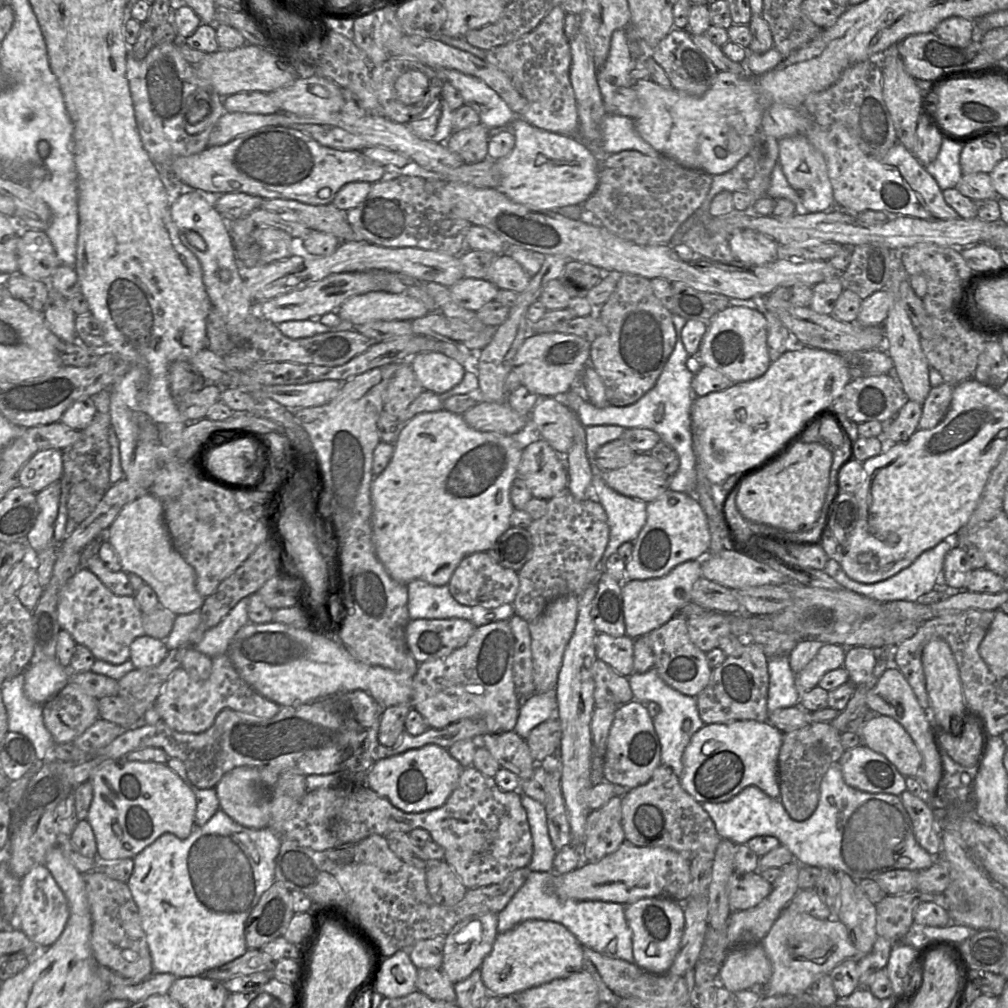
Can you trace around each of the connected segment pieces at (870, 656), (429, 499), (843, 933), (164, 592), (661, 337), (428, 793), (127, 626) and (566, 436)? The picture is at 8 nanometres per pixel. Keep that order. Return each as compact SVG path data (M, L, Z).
M853 646L846 650L844 667L855 685L869 681L878 659L878 651L866 646Z
M446 410L423 412L403 424L394 443L394 451L390 462L381 474L374 477L370 489L374 549L377 558L383 564L391 578L404 585L416 579L423 580L434 586L448 585L454 570L463 558L476 552L489 550L497 539L511 527L510 516L515 508L511 502L510 488L512 482L518 476L521 455L522 450L517 447L510 435L475 430L465 422L462 415Z
M786 908L775 920L761 945L772 967L767 987L770 994L775 995L802 994L819 977L830 974L842 961L858 957L847 927L839 919L817 919Z
M145 493L126 504L106 532L106 540L116 551L122 570L141 577L157 594L160 607L175 615L200 610L205 598L196 589L194 568L173 547L164 522L164 504L151 493Z
M635 274L617 275L617 284L609 299L596 309L596 314L607 328L605 335L598 336L590 348L591 365L601 377L609 405L629 406L654 387L663 367L676 344L676 330L672 312L655 296L648 278Z
M429 744L378 760L366 773L367 787L406 813L419 813L441 807L456 788L464 767L455 760L448 749Z
M79 568L58 598L57 618L76 644L86 646L98 660L122 664L130 658L131 643L145 635L142 612L134 596L112 593L88 568Z
M540 397L530 419L536 424L541 439L563 457L572 447L581 423L576 413L555 397Z

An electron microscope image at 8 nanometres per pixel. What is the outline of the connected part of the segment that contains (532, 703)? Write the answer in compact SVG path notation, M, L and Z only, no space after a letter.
M556 689L532 694L521 703L513 732L526 739L534 727L556 715L557 707Z

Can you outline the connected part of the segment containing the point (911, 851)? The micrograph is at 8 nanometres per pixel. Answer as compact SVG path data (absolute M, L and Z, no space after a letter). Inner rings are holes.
M838 762L832 763L823 776L817 809L805 821L793 820L780 799L770 798L756 786L746 787L727 802L701 805L721 839L744 845L754 837L772 836L792 853L799 865L843 872L854 881L874 879L890 870L922 871L935 861L916 841L900 797L851 788L844 782Z

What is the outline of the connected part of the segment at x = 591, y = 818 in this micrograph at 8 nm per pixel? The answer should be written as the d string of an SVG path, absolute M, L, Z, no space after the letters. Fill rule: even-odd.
M616 795L588 814L582 856L587 862L597 862L614 852L624 841L621 797Z

